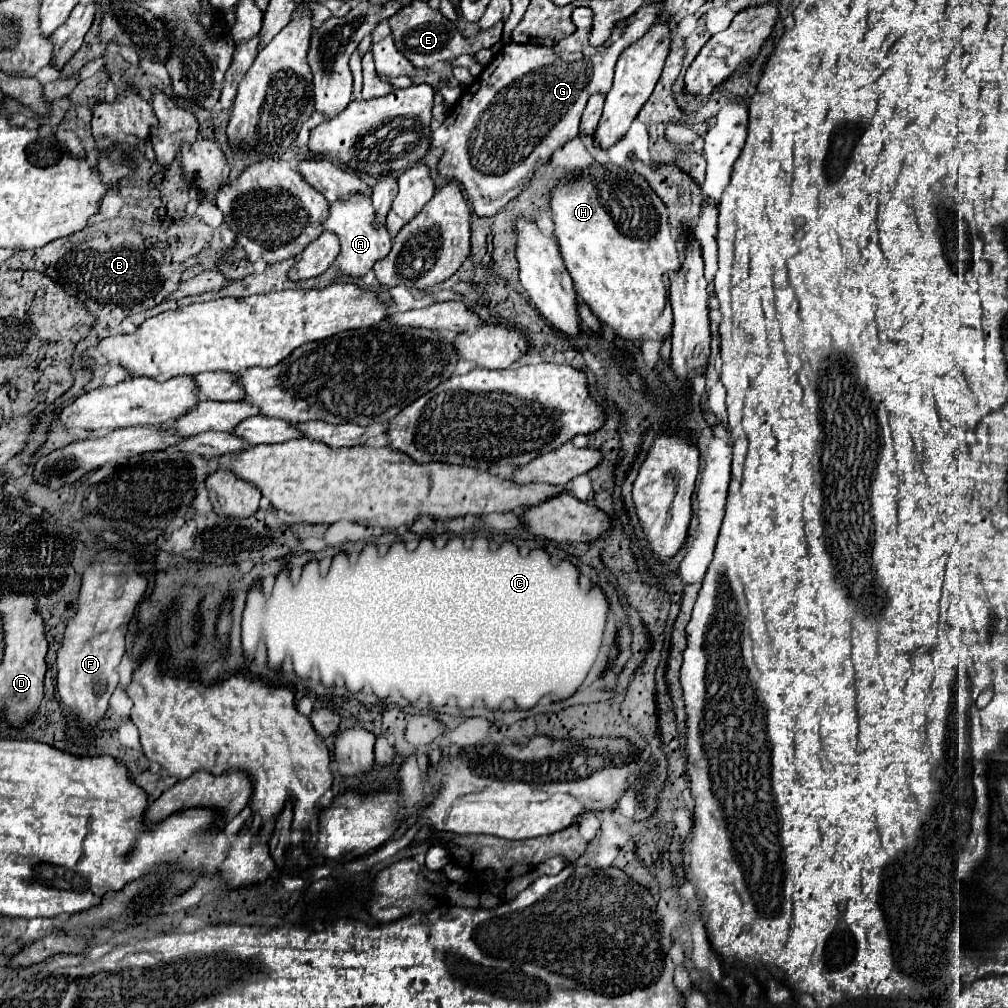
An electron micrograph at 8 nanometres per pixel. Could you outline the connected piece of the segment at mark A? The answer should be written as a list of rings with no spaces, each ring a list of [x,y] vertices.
[[[354,193],[346,201],[338,199],[330,205],[330,215],[322,223],[324,231],[336,233],[340,239],[340,253],[336,257],[336,265],[344,275],[352,277],[362,277],[366,275],[378,259],[384,259],[392,247],[392,237],[386,229],[386,225],[376,225],[374,223],[374,207],[368,195],[364,193]]]

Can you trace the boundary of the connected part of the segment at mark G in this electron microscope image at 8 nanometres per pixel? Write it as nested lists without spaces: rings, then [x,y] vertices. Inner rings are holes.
[[[662,1],[642,5],[632,17],[626,19],[626,23],[618,23],[618,29],[614,29],[614,35],[602,47],[592,47],[588,43],[592,11],[588,7],[578,7],[572,13],[576,31],[570,37],[562,39],[554,47],[510,43],[502,47],[494,61],[488,67],[484,67],[482,75],[464,89],[460,101],[450,109],[446,121],[434,131],[432,145],[444,149],[444,155],[438,163],[438,173],[446,181],[458,181],[462,185],[466,199],[476,211],[476,215],[490,217],[498,213],[530,183],[538,161],[548,161],[558,147],[562,147],[568,139],[574,139],[578,135],[580,117],[588,97],[592,93],[610,91],[616,59],[628,45],[632,45],[632,41],[642,37],[650,29],[650,25],[656,23],[662,5]]]

